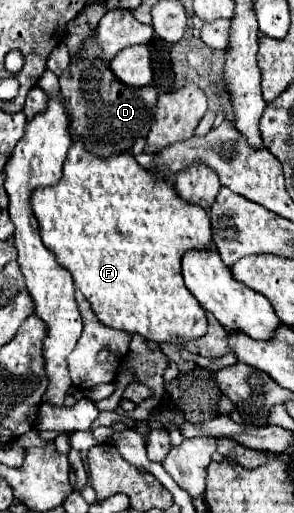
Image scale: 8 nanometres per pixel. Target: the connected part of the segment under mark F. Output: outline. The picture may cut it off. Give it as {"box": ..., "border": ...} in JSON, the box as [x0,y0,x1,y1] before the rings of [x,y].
{"box":[32,140,210,344],"border":[[[74,140],[64,162],[62,178],[54,186],[32,192],[32,210],[40,224],[42,242],[72,274],[76,288],[88,298],[100,322],[140,334],[146,340],[172,344],[198,338],[206,332],[204,308],[184,286],[180,260],[190,248],[210,248],[210,218],[204,208],[182,200],[172,182],[140,166],[132,152],[100,158],[92,156],[80,140]]]}

